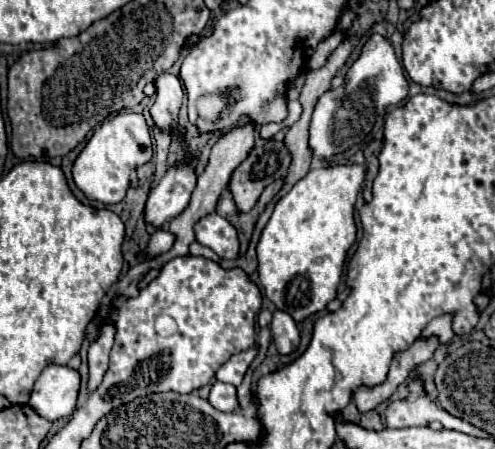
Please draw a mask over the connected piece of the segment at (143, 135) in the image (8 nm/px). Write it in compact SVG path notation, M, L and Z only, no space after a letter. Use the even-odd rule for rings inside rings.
M129 112L119 114L109 122L103 122L99 130L91 136L83 152L77 156L73 164L73 180L77 188L91 200L99 200L103 204L117 204L125 198L129 188L129 174L137 166L143 166L151 160L151 134L143 114Z

